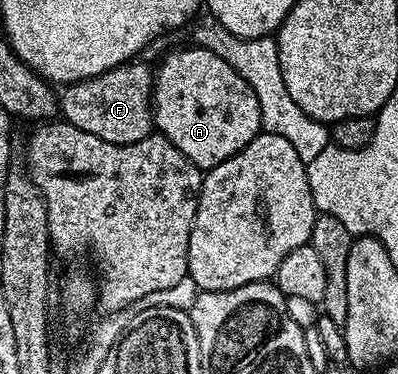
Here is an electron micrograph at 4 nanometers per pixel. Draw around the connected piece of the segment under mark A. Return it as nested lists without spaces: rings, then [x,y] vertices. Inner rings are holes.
[[[208,49],[172,53],[154,73],[154,125],[168,142],[202,171],[213,169],[261,132],[260,104],[239,75]]]

